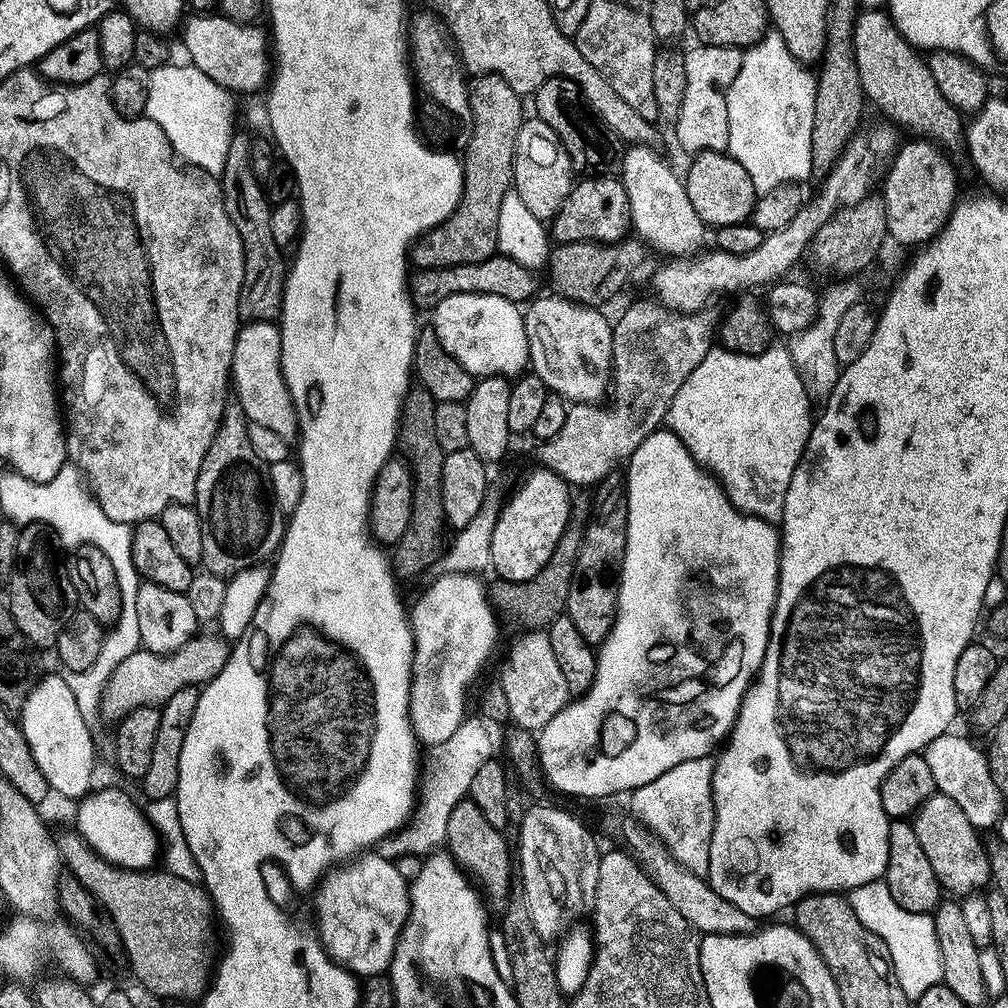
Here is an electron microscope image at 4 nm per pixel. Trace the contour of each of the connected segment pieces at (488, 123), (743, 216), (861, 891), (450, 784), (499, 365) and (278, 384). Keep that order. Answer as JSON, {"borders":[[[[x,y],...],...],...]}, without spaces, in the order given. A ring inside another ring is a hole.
{"borders":[[[[483,73],[475,77],[471,81],[468,97],[472,112],[472,127],[470,129],[472,137],[468,140],[468,153],[462,156],[464,189],[456,209],[436,227],[427,229],[423,239],[411,249],[411,259],[415,263],[417,260],[421,269],[462,266],[466,262],[482,262],[486,258],[497,255],[498,252],[498,216],[502,210],[502,200],[506,198],[508,192],[513,191],[514,150],[520,123],[525,119],[526,112],[522,108],[523,99],[505,79],[496,73]]],[[[702,152],[691,157],[688,176],[683,177],[684,189],[698,210],[698,218],[705,225],[721,228],[727,224],[743,224],[751,217],[758,199],[756,187],[750,182],[750,174],[733,156],[723,152]]],[[[883,879],[851,889],[850,903],[854,914],[858,914],[862,924],[874,930],[882,938],[882,942],[886,942],[890,950],[892,968],[896,971],[902,990],[908,997],[915,998],[926,994],[930,986],[939,984],[945,979],[944,963],[938,946],[938,934],[934,930],[934,922],[929,913],[902,910],[902,906],[894,902]]],[[[467,715],[451,738],[427,747],[422,754],[418,776],[418,807],[405,829],[393,837],[384,837],[374,848],[374,854],[393,862],[404,856],[422,858],[437,851],[448,837],[449,818],[458,802],[471,791],[475,774],[493,757],[494,740],[486,719]]],[[[454,294],[450,298],[446,298],[442,302],[438,302],[436,307],[431,309],[430,316],[432,316],[432,328],[434,339],[437,344],[440,344],[446,350],[446,354],[450,354],[455,360],[463,366],[474,378],[483,378],[485,376],[502,376],[505,378],[513,378],[512,376],[519,377],[524,367],[528,364],[528,332],[530,336],[530,328],[526,323],[526,316],[520,313],[521,305],[515,300],[507,300],[506,298],[498,298],[490,294]]],[[[248,322],[236,333],[236,348],[232,351],[230,380],[234,394],[253,425],[261,424],[280,436],[296,432],[296,408],[288,393],[289,381],[285,379],[284,365],[280,360],[280,328],[264,322]]]]}

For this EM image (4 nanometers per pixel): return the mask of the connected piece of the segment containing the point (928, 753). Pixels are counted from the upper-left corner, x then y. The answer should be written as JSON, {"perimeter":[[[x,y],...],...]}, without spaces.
{"perimeter":[[[947,732],[934,738],[923,749],[922,755],[930,767],[937,791],[957,802],[971,825],[978,830],[985,830],[984,828],[990,828],[999,822],[1006,797],[998,790],[997,783],[990,774],[987,753],[968,739],[954,733]]]}

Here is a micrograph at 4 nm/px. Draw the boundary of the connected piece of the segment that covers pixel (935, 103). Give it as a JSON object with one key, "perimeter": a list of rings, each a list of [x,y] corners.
{"perimeter":[[[887,11],[864,12],[856,17],[854,30],[855,61],[858,64],[859,78],[865,97],[884,114],[891,123],[897,127],[908,130],[913,137],[927,139],[940,145],[951,157],[961,154],[965,149],[966,124],[963,115],[956,107],[943,97],[938,90],[938,84],[928,69],[927,59],[915,49],[911,43],[901,34],[893,23],[892,17]]]}

